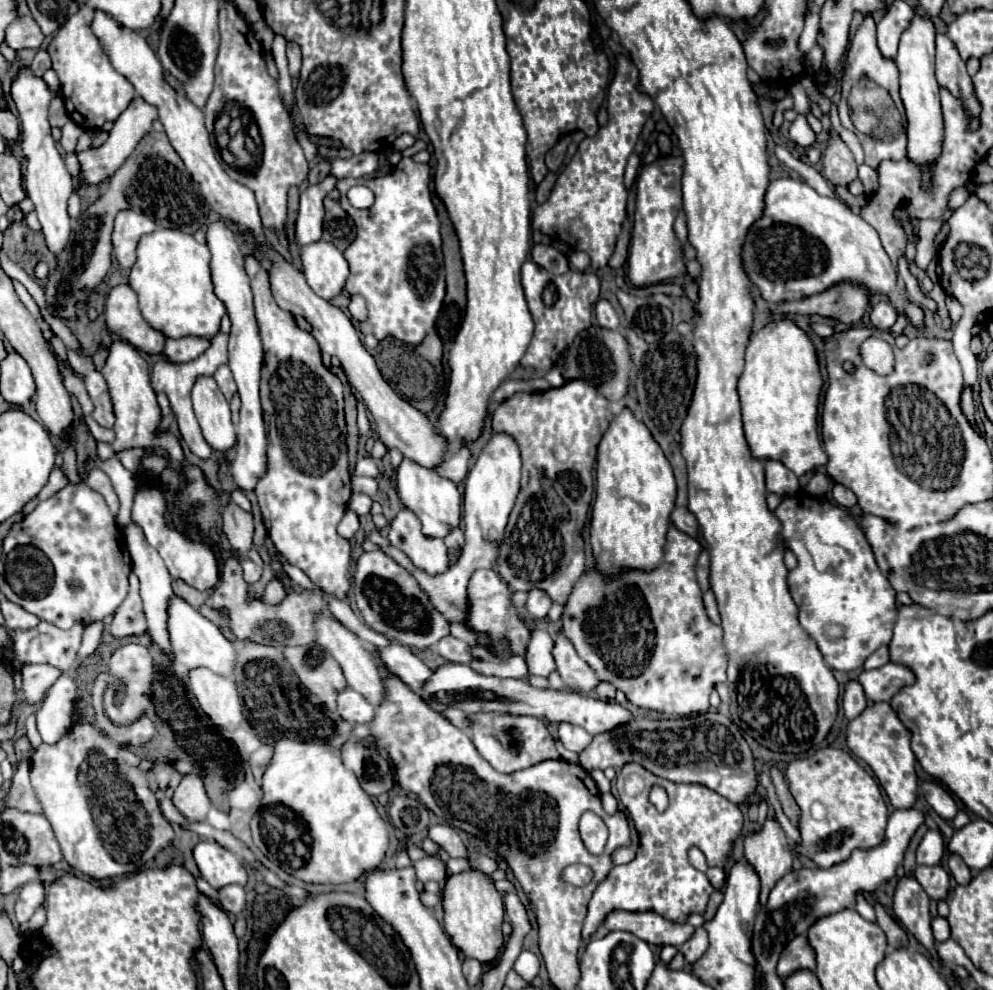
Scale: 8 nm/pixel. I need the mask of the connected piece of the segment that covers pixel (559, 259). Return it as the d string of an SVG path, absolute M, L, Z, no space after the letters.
M535 245L531 251L531 257L537 265L541 265L543 269L547 269L553 275L561 275L561 273L569 271L569 259L551 245Z

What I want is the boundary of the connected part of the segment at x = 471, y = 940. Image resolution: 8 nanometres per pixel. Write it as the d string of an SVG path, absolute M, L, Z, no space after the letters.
M465 869L457 875L449 875L443 885L443 925L449 933L453 945L461 949L465 957L473 957L477 961L495 961L501 945L503 945L503 895L495 889L495 883L489 875L477 869Z

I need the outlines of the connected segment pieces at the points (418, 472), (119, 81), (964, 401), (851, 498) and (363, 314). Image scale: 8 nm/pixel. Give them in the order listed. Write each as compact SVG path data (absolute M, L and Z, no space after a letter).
M403 459L397 469L397 495L403 505L413 511L421 521L421 531L429 539L445 539L461 521L461 493L455 483L439 477L435 471L413 463L411 459Z
M81 7L79 13L71 15L67 23L57 31L47 47L53 61L53 69L61 81L61 93L71 119L83 129L101 129L103 123L115 121L135 97L133 85L113 69L109 57L103 53L97 37L91 31L93 9Z
M965 387L961 393L961 409L963 409L963 415L969 419L969 423L975 423L975 419L973 419L973 397L971 397L969 387Z
M839 483L833 487L831 493L833 493L833 499L835 499L839 505L847 507L847 509L857 503L857 497L853 495L853 491L849 491L847 487L843 487L843 485L839 485Z
M353 295L353 297L351 297L349 311L351 311L351 319L353 319L355 323L361 323L361 321L367 319L367 307L365 307L365 301L363 301L363 299L361 299L361 303L353 305L353 299L355 299L355 297L359 297L359 295Z

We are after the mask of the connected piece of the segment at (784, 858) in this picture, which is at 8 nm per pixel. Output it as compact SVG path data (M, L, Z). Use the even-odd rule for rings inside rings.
M767 819L761 831L745 839L745 861L759 875L759 903L765 903L775 883L791 871L793 861L787 837L775 819Z

